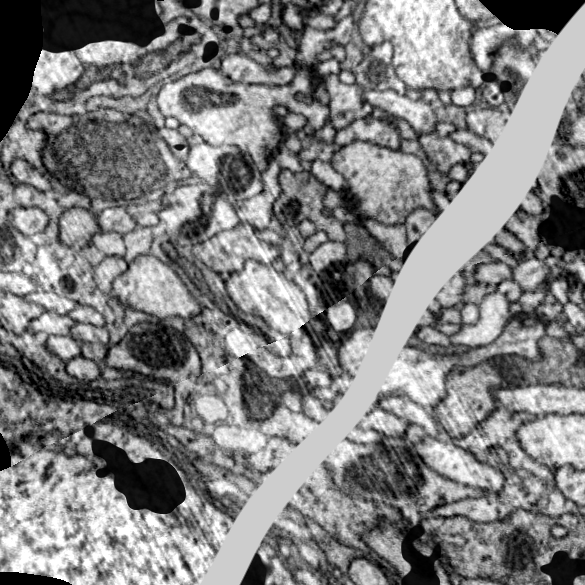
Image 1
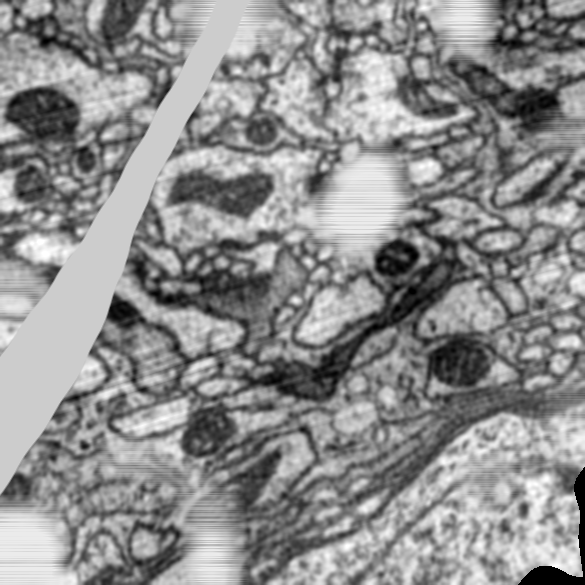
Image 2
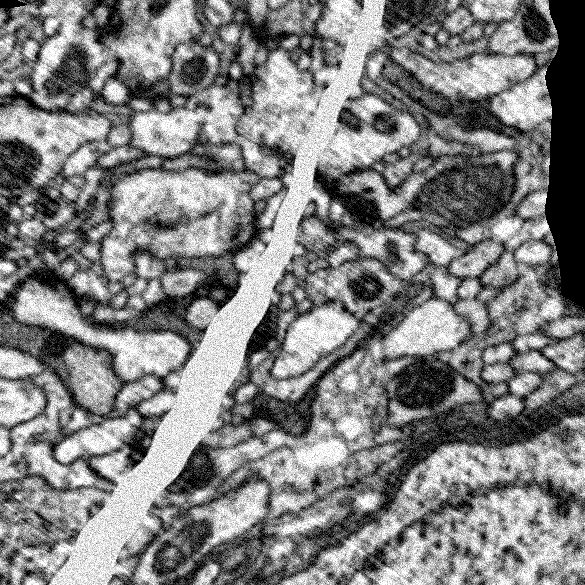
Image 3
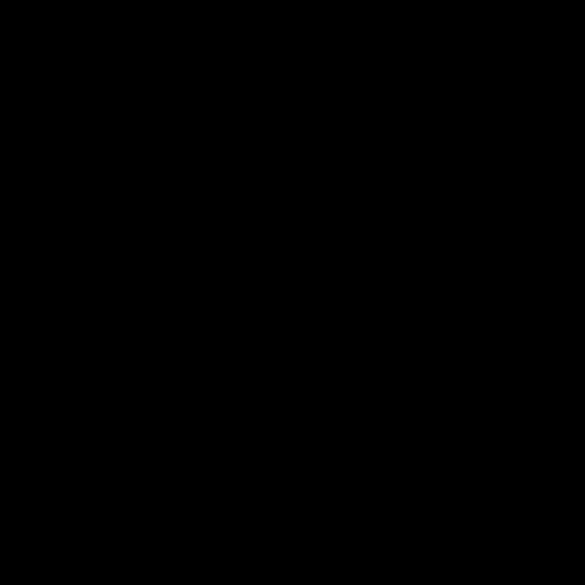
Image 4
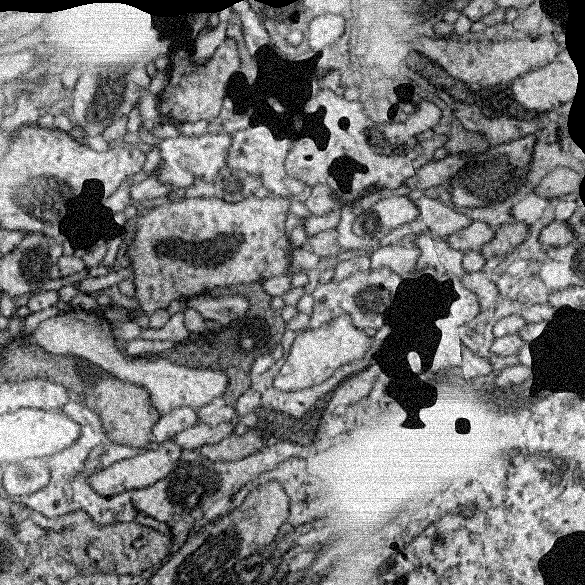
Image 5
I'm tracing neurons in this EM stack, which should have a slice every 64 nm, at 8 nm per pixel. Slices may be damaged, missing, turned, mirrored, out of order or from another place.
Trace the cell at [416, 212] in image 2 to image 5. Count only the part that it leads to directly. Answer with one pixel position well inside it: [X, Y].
[401, 260]

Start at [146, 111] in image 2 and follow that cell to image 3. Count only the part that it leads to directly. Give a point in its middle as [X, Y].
[124, 155]

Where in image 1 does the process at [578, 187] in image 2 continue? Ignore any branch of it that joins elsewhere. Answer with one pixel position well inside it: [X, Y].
[21, 171]

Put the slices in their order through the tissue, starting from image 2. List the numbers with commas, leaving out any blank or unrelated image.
2, 5, 3, 1

